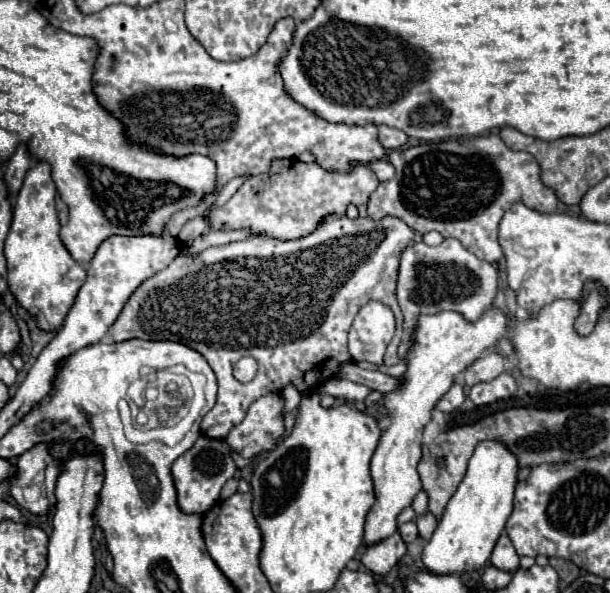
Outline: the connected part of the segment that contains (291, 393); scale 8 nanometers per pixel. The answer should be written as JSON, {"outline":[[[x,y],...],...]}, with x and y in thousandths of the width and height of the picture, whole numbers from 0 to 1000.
{"outline":[[[469,649],[462,659],[462,669],[466,669],[466,696],[485,690],[492,680],[492,659],[482,649]]]}

